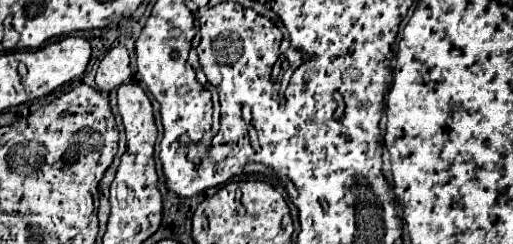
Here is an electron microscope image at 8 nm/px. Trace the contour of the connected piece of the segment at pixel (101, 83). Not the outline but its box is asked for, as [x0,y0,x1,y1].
[96,45,132,89]

